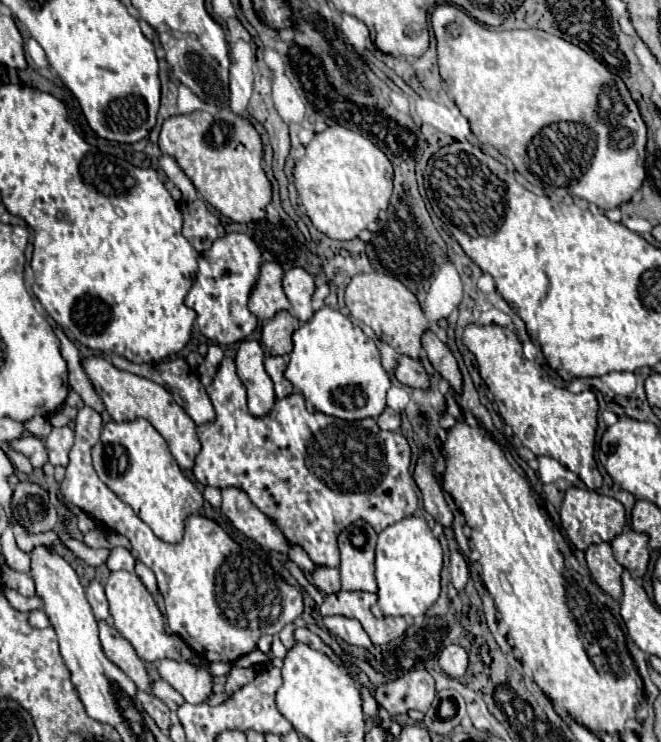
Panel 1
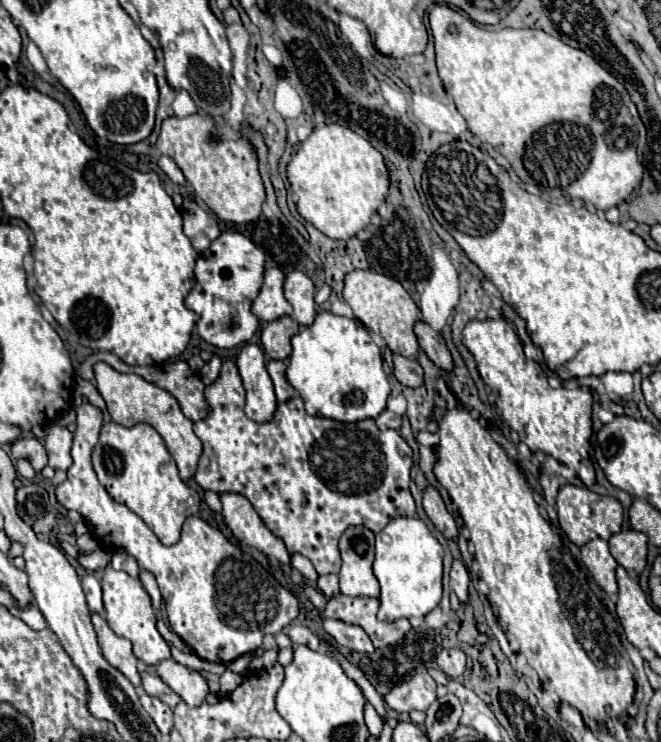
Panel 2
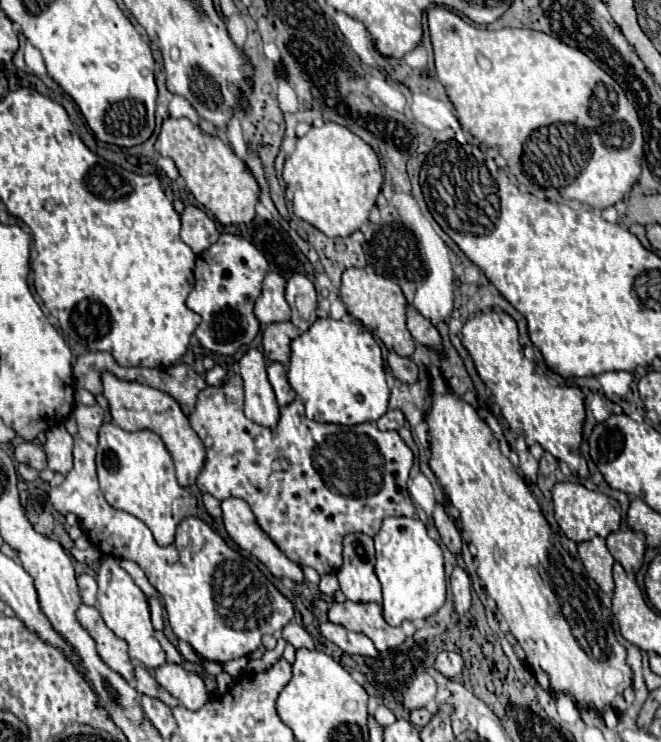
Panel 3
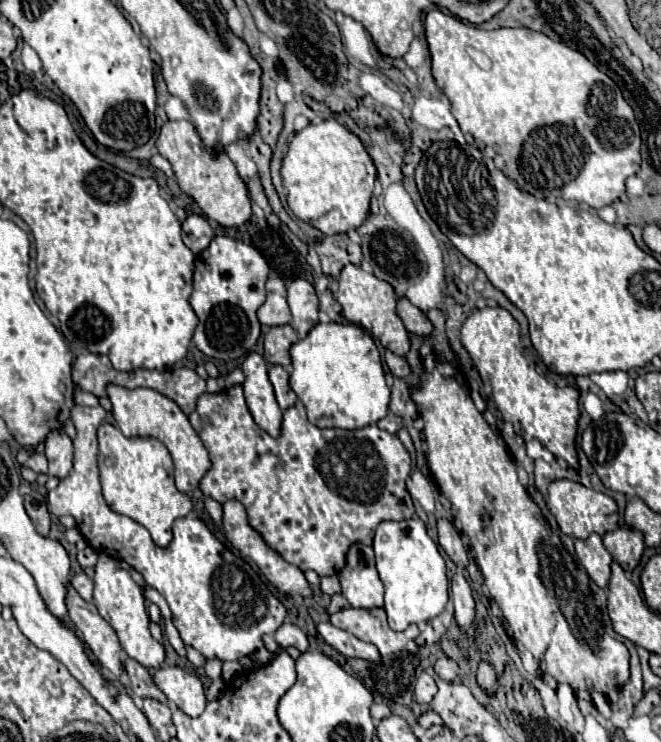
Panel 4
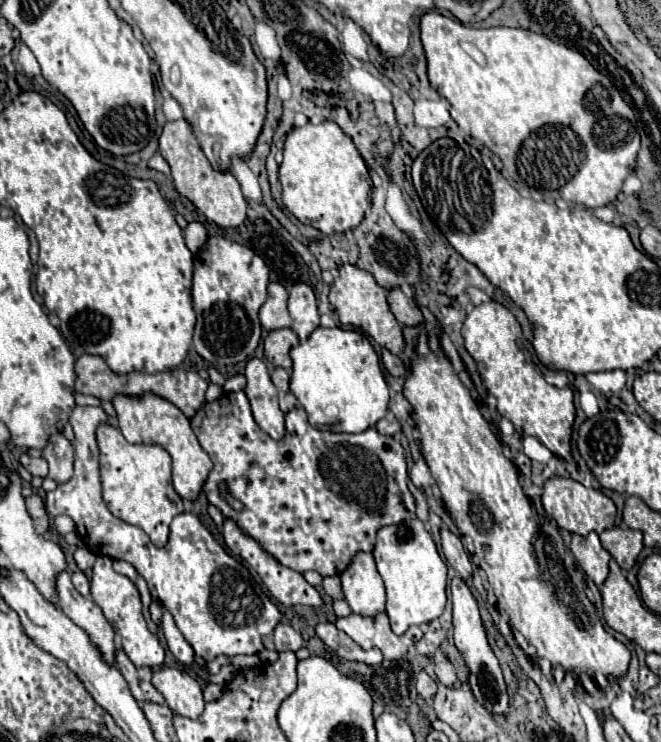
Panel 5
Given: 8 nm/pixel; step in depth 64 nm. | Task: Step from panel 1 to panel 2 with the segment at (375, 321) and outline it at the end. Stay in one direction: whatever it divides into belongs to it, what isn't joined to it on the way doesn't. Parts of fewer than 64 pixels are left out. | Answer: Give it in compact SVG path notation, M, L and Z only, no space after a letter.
M356 270L346 276L344 284L344 300L350 304L354 316L368 328L377 329L380 336L386 340L388 348L396 354L416 358L416 352L420 350L414 324L424 320L420 308L412 300L412 296L402 288L402 284L394 278L388 278L384 274L378 274L374 270Z

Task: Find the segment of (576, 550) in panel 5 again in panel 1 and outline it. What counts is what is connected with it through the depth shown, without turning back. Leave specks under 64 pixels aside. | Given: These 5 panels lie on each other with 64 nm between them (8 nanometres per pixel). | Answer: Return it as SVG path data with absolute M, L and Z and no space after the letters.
M608 542L604 544L592 544L592 548L586 550L586 562L592 578L596 584L608 592L612 598L622 598L622 572L624 568L614 560L612 546Z

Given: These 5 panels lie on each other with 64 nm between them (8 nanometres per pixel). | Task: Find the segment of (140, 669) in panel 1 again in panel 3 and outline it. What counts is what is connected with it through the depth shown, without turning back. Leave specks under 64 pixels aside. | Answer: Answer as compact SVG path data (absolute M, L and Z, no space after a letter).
M80 606L78 608L78 620L80 624L84 624L84 628L88 628L90 636L96 642L96 650L100 654L100 658L118 674L124 676L126 682L134 682L134 666L128 654L128 644L118 638L102 620L100 612L92 606Z

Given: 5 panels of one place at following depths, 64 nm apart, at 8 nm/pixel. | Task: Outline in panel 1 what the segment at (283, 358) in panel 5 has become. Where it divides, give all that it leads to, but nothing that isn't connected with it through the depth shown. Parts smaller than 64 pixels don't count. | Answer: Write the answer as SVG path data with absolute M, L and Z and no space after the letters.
M286 310L278 312L274 318L262 324L262 344L266 352L272 356L276 354L290 354L292 352L292 332L300 326L300 322Z

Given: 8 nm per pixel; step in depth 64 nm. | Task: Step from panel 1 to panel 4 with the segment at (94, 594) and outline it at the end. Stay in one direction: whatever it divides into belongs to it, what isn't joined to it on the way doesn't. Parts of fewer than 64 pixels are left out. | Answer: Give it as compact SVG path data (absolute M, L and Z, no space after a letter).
M80 572L80 574L76 574L76 576L72 578L72 586L74 586L74 590L76 590L86 602L90 602L90 600L94 598L94 582L92 582L92 578L88 578L84 572Z

